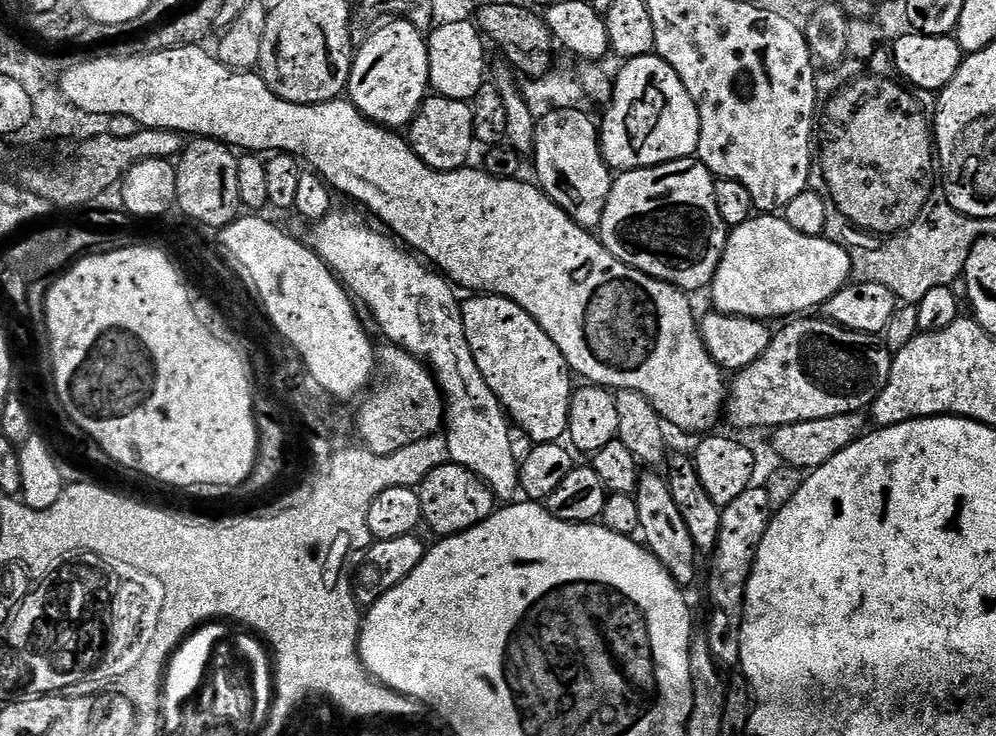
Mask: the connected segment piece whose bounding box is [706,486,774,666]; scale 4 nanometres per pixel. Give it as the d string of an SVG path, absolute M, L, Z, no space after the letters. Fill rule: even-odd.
M764 486L747 488L738 494L738 498L734 498L734 502L723 505L722 530L718 534L716 550L710 556L712 569L708 572L708 600L712 603L712 613L708 616L706 629L712 656L720 666L736 666L740 663L740 627L744 617L746 586L754 558L758 554L758 546L762 546L762 538L773 515L770 494Z

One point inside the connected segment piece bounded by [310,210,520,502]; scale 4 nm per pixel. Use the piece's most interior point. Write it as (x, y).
(416, 307)

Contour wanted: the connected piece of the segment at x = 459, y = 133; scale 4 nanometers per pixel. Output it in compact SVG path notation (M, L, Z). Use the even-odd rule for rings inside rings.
M435 94L425 99L406 128L406 139L414 154L418 154L418 158L426 162L428 168L439 172L453 172L465 167L469 163L468 155L474 149L475 138L471 103Z

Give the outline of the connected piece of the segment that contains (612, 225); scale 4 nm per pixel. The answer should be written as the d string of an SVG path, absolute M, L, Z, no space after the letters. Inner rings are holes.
M699 158L671 160L653 168L620 172L612 182L598 239L610 254L614 254L614 258L642 274L653 276L655 280L665 280L681 290L707 289L715 278L730 231L722 222L722 214L718 214L718 202L714 202L715 185L712 172Z

